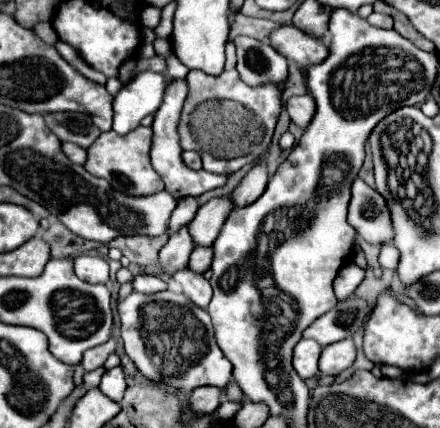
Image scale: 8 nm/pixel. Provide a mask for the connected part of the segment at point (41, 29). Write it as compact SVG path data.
M46 22L36 24L36 26L34 26L34 32L36 32L36 34L38 34L46 44L54 44L54 42L58 40L58 34L54 32L52 24L46 24Z

